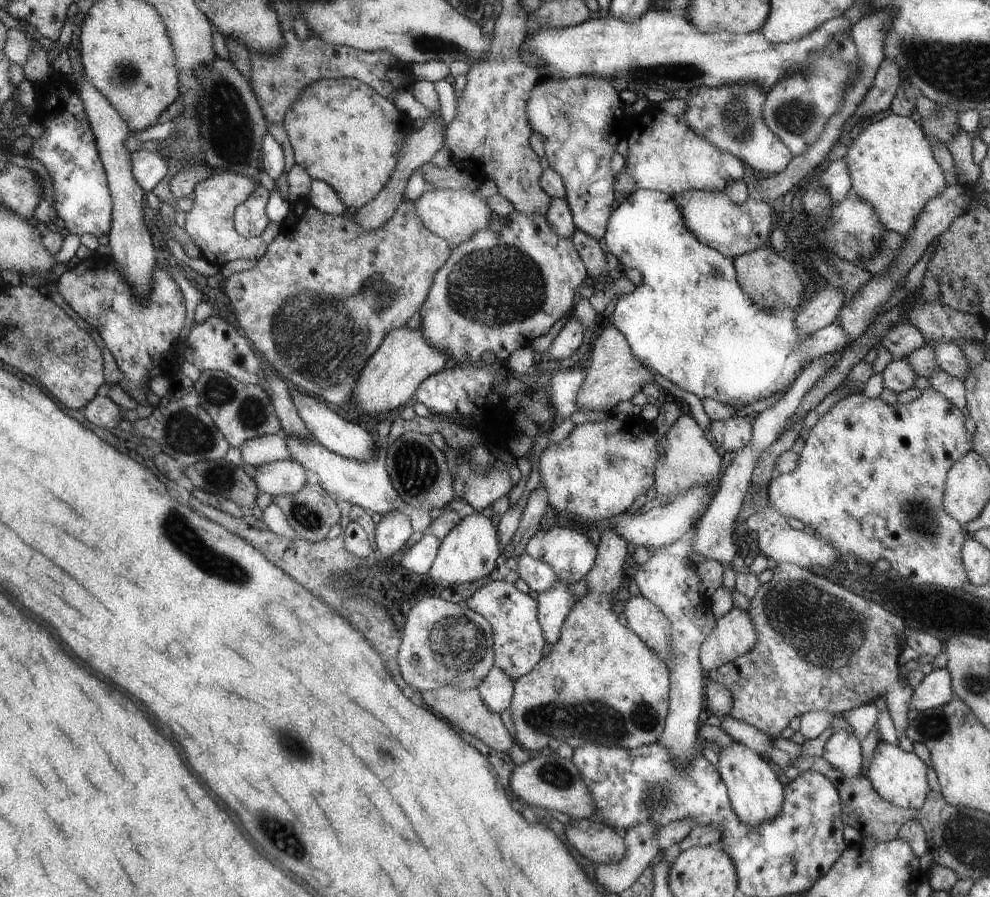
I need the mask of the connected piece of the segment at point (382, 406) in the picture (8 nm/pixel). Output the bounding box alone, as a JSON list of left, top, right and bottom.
[349,325,448,416]

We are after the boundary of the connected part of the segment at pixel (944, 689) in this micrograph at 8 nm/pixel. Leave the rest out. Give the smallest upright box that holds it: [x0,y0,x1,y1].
[908,667,956,713]

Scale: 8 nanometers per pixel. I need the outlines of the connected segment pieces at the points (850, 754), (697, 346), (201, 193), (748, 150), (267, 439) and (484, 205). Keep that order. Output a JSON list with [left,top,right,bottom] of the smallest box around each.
[[823,729,862,777],[603,189,852,409],[184,168,281,267],[680,82,792,176],[241,433,292,467],[414,178,498,245]]

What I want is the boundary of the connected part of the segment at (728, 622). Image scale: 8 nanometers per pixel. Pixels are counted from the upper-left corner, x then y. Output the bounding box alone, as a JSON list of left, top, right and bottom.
[700,607,759,672]

